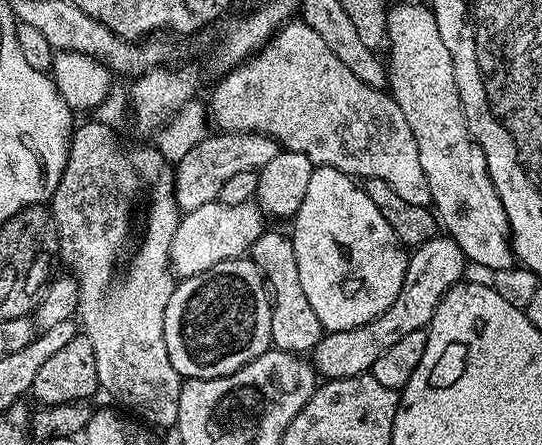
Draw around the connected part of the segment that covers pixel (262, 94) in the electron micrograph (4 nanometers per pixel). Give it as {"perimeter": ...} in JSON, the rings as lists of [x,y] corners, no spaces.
{"perimeter":[[[291,20],[285,26],[281,26],[279,30],[274,31],[274,37],[262,47],[256,54],[250,55],[245,62],[241,62],[239,66],[227,69],[226,75],[218,82],[218,87],[210,94],[210,102],[208,101],[208,118],[211,123],[214,122],[219,131],[222,132],[249,132],[251,134],[264,134],[274,139],[279,147],[283,150],[291,150],[292,152],[303,153],[304,156],[313,162],[314,166],[334,166],[340,172],[351,176],[357,176],[359,179],[365,180],[375,178],[376,180],[384,180],[392,187],[392,192],[396,192],[396,196],[400,196],[400,200],[405,200],[408,204],[416,204],[417,206],[429,207],[430,189],[428,188],[428,180],[424,176],[424,168],[420,168],[420,152],[416,148],[416,140],[412,136],[412,128],[408,128],[408,124],[404,120],[404,112],[400,112],[400,104],[396,104],[394,95],[385,89],[377,90],[368,84],[364,84],[360,80],[360,76],[355,76],[346,65],[340,61],[340,56],[336,56],[332,52],[332,48],[328,48],[328,44],[324,44],[324,39],[320,36],[320,32],[316,32],[307,22],[301,20]]]}

